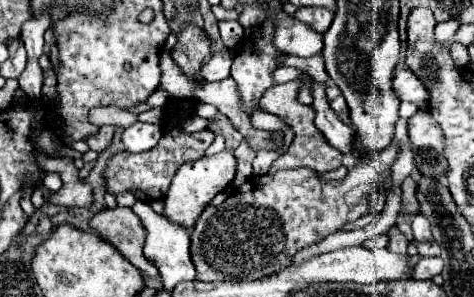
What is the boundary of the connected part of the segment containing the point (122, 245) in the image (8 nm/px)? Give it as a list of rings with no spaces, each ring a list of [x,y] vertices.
[[[131,207],[103,209],[91,219],[91,227],[95,227],[103,239],[117,247],[119,253],[129,259],[141,273],[153,279],[159,277],[157,267],[143,255],[145,225],[141,225],[141,219],[137,219]]]

